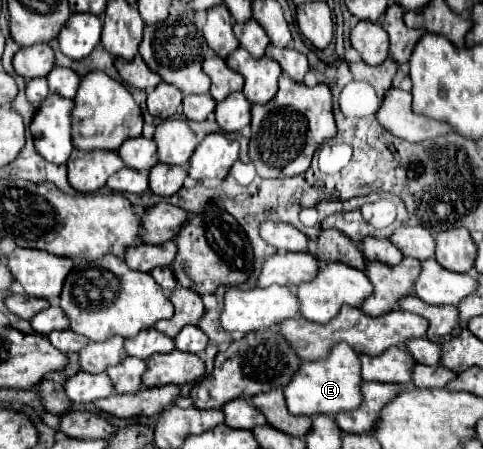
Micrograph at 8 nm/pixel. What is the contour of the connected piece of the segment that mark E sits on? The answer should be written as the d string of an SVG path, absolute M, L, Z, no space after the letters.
M338 344L332 348L330 358L318 362L304 362L296 372L296 378L284 388L286 404L294 416L316 416L316 414L338 414L356 410L362 402L362 376L360 356L348 346Z

